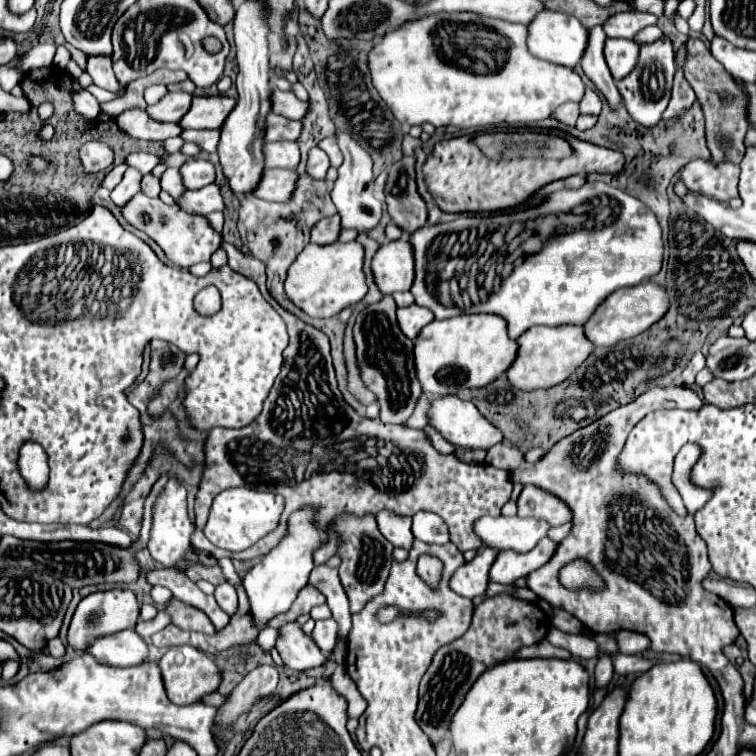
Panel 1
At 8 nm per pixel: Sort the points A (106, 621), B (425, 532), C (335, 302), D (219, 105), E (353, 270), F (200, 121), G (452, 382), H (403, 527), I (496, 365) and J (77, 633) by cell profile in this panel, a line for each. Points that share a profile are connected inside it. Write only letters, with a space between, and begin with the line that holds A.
A J
B
C E
D F
G I
H

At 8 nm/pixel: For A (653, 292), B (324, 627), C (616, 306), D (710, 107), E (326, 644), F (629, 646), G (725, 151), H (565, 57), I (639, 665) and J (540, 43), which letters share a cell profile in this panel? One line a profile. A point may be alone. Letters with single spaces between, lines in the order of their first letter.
A C
B E
D G
F
H J
I

